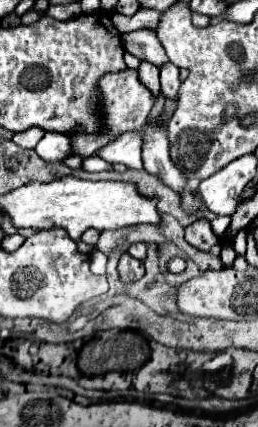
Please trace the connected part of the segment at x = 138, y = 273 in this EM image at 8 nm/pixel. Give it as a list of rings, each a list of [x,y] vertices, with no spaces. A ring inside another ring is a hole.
[[[122,253],[120,261],[118,261],[118,273],[120,273],[120,279],[124,283],[130,283],[130,281],[138,281],[144,277],[144,263],[128,253]]]

